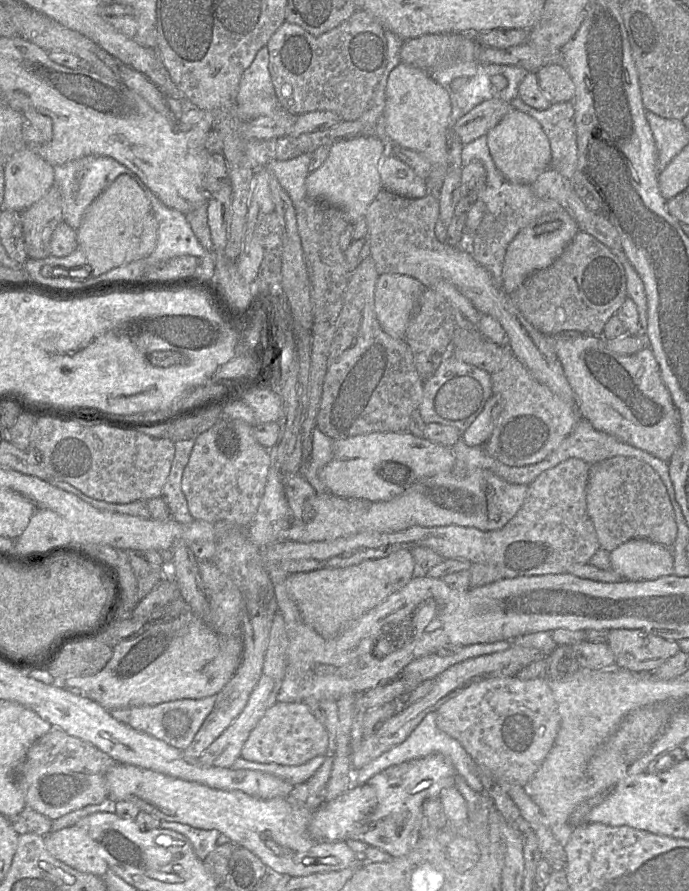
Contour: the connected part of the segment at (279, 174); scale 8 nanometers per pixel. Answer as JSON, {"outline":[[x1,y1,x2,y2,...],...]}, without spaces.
{"outline":[[310,153,301,154,295,158,287,160,270,160,267,168,274,174,290,197,293,206,296,206,306,197,305,181,309,174,308,165]]}

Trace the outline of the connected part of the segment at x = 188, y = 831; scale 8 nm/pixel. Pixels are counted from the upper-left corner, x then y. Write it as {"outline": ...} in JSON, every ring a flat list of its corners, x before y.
{"outline":[[161,821,159,828,172,830,185,836,191,843,196,856,201,861,218,846,217,839,221,834,215,829,200,829,187,824,171,821]]}

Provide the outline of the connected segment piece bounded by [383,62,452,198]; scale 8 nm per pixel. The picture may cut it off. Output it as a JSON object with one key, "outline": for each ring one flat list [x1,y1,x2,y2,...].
{"outline":[[400,63,387,81,385,91,385,131,387,142,422,154,432,165,427,179,428,193,438,198,449,168,449,116,452,105,448,92,429,74,417,67]]}

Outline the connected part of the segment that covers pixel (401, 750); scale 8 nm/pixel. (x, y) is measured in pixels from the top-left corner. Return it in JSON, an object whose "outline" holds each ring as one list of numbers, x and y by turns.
{"outline":[[436,711,426,714,406,740,382,753,380,756,373,759,365,766,357,769,352,769,349,789,365,783,376,774,384,771,391,766,395,766,410,760,423,758,432,754,441,754,447,757,453,764,457,774,460,775,473,790,479,793,483,792,484,785,480,774,476,770,474,761,457,740,450,737,448,734,441,731,437,727]]}

